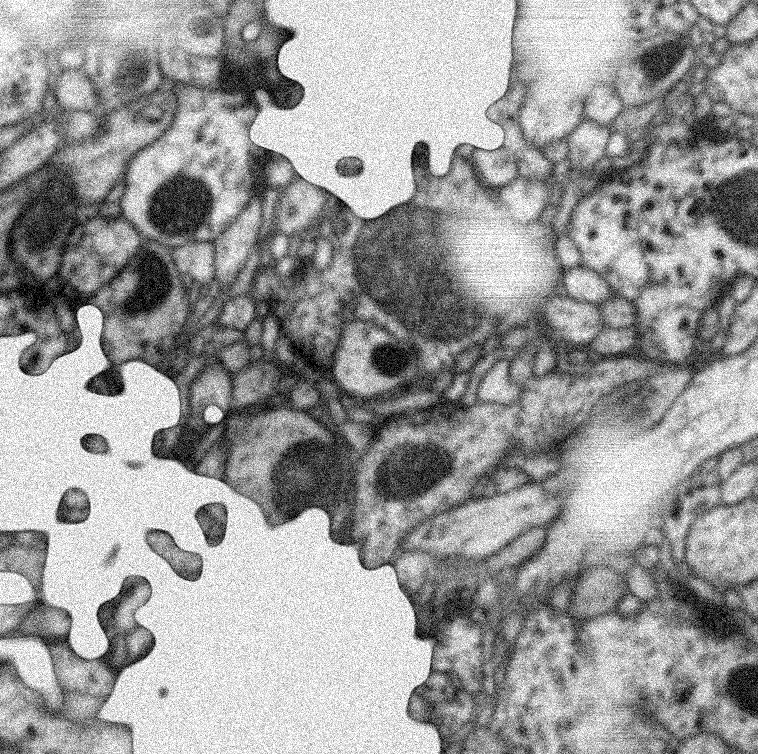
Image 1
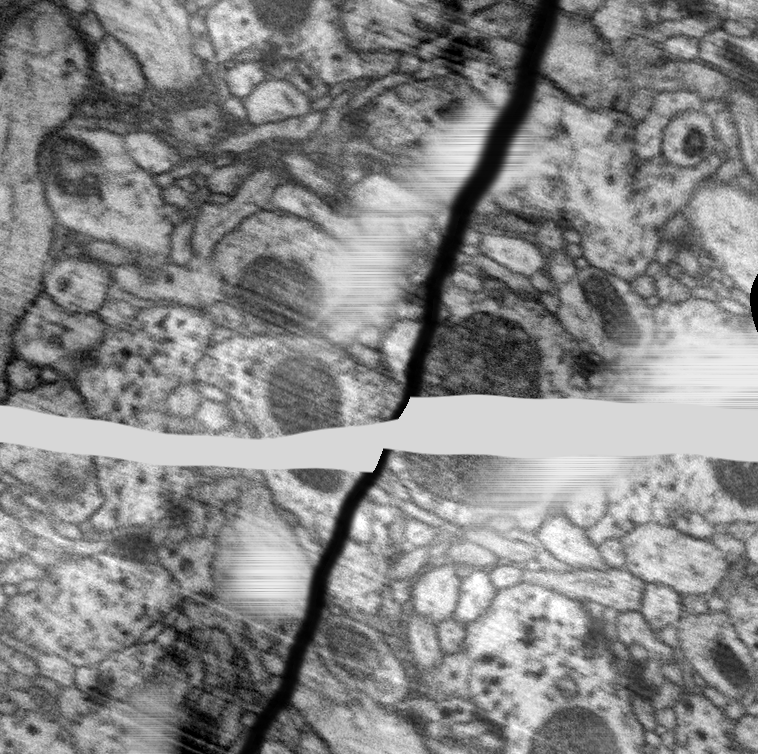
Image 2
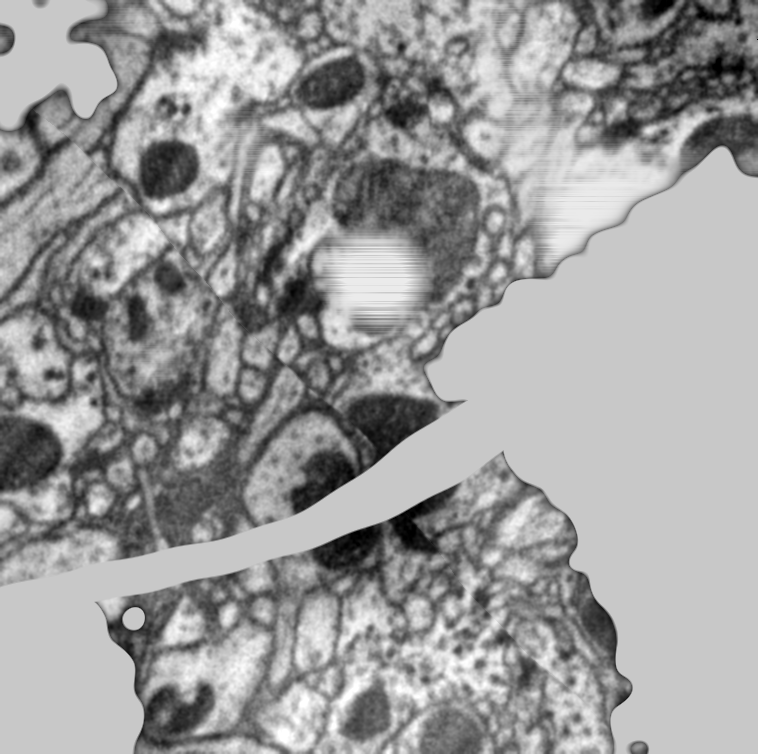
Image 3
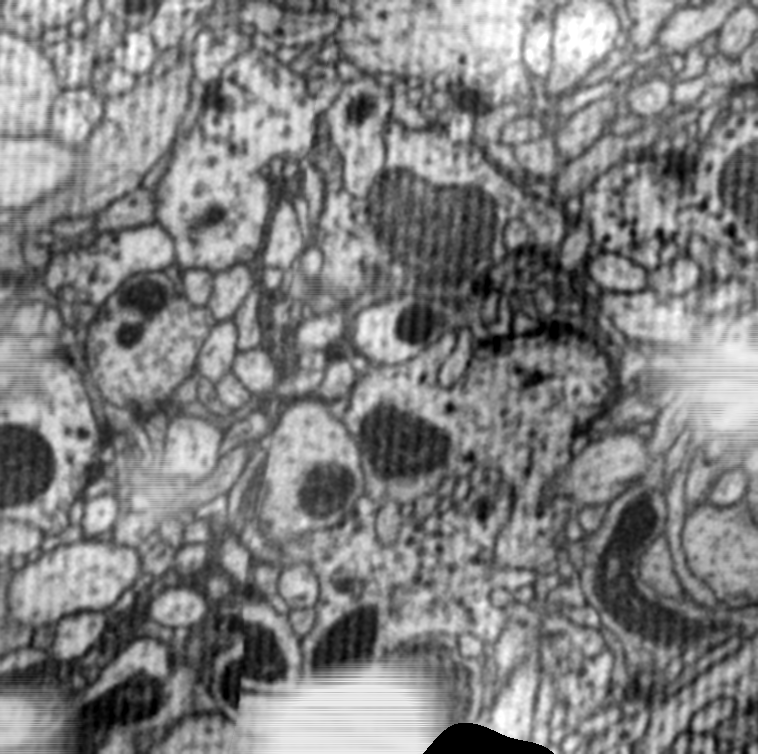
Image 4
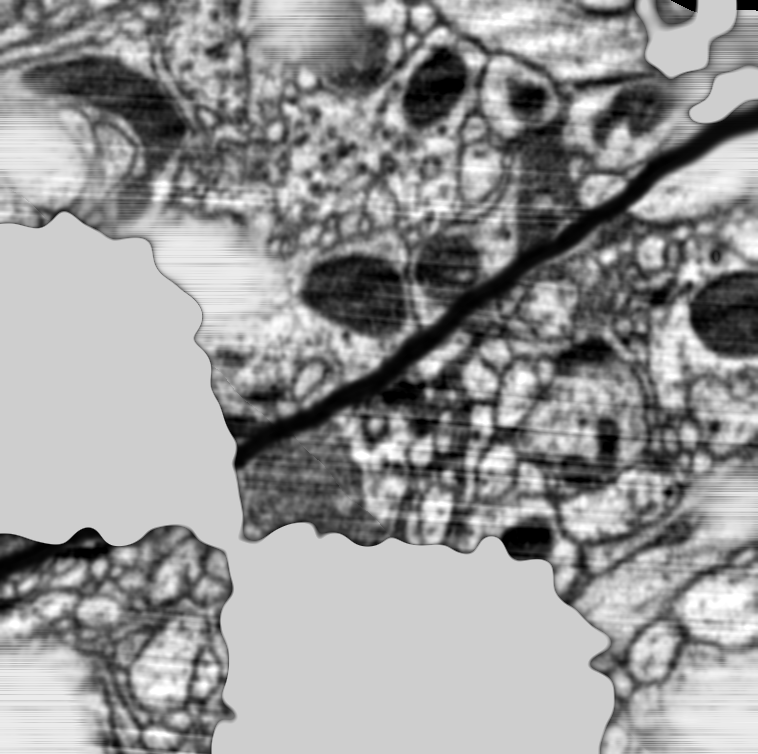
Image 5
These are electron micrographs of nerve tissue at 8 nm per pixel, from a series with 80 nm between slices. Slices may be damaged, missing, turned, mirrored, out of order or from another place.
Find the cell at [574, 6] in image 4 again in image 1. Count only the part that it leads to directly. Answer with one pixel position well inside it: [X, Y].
[553, 107]

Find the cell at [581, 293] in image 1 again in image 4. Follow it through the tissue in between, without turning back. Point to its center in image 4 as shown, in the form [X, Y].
[611, 273]

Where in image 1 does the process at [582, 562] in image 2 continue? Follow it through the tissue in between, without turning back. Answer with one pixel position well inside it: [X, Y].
[525, 199]

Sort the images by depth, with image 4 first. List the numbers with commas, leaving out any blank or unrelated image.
4, 5, 3, 2, 1

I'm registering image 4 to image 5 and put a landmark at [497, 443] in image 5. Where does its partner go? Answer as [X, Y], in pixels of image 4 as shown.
[230, 312]

